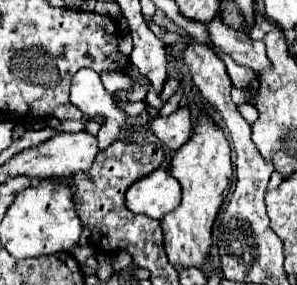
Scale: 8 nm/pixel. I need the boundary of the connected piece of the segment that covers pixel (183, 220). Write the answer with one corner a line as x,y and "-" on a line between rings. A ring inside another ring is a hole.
202,112
198,116
190,140
182,148
178,148
178,152
172,156
168,172
180,182
182,202
160,220
164,232
166,256
172,266
180,264
184,268
190,266
202,268
208,262
212,224
216,220
216,214
220,210
220,204
224,200
232,176
230,144
222,128
212,120
208,112

